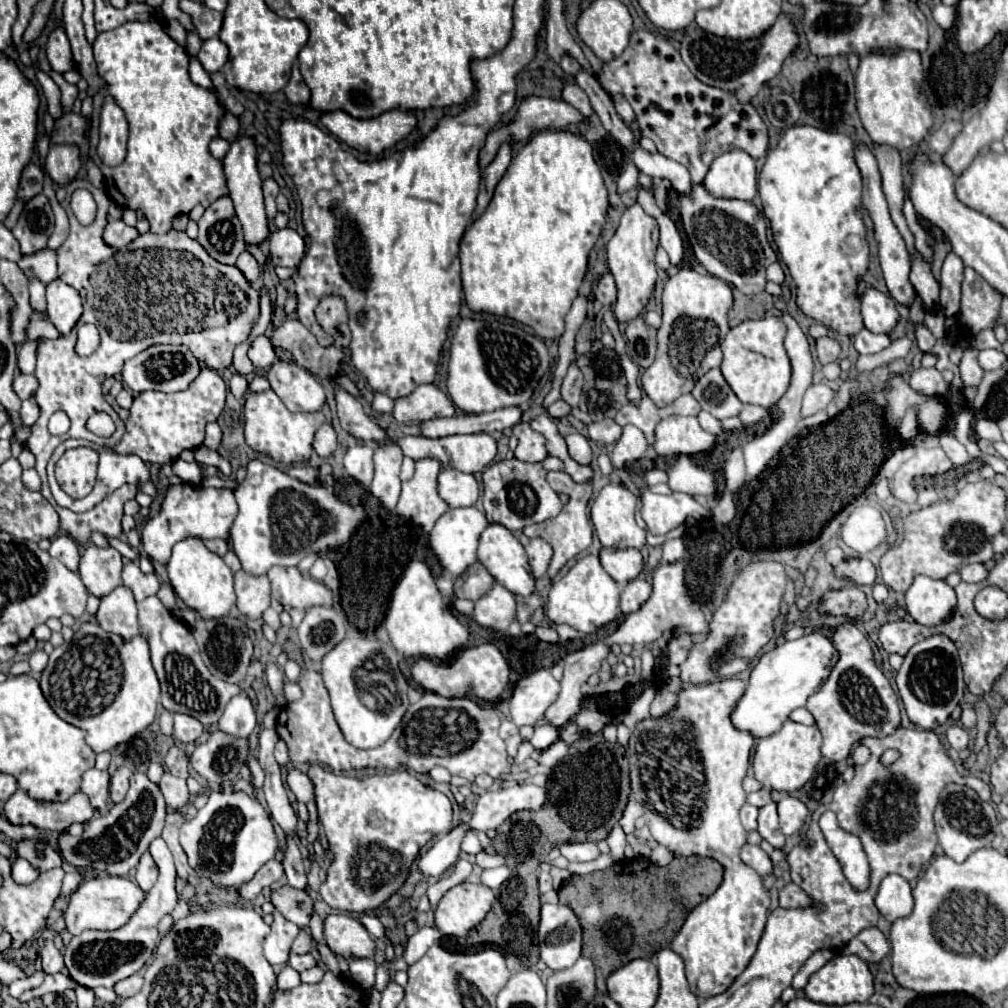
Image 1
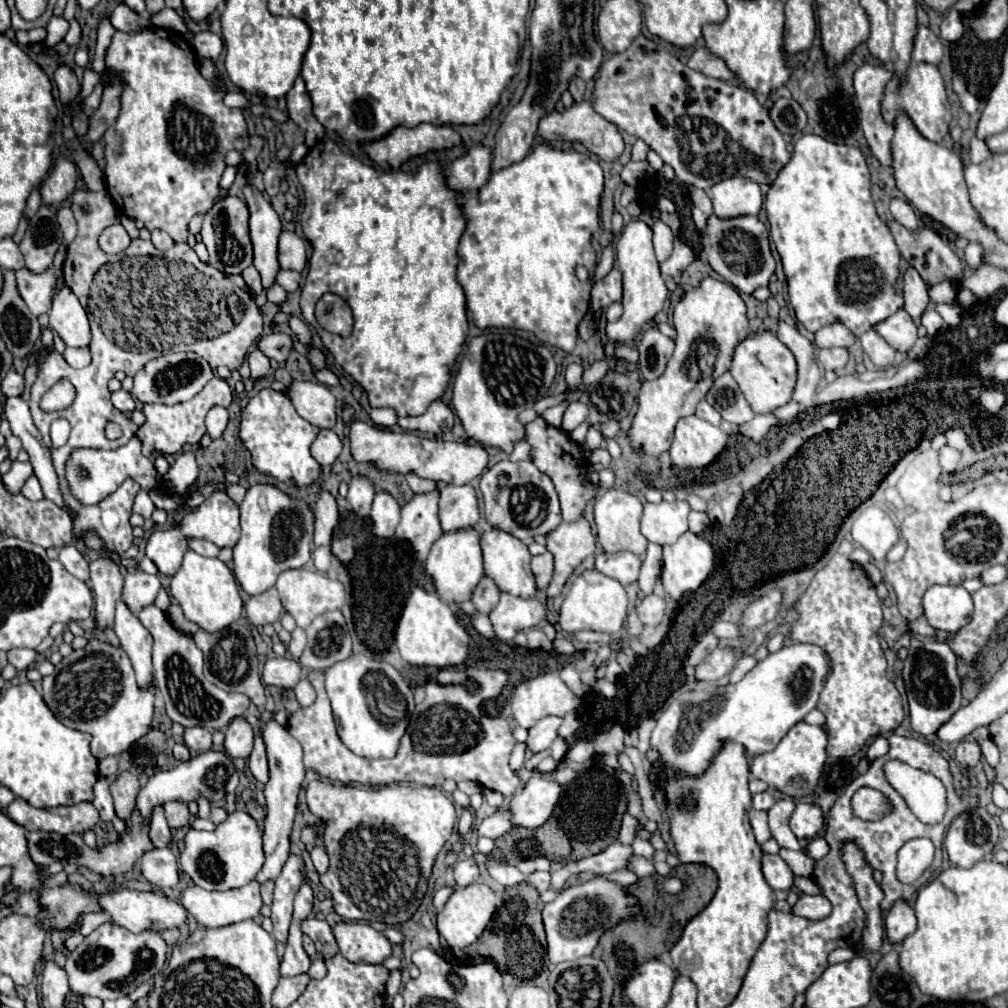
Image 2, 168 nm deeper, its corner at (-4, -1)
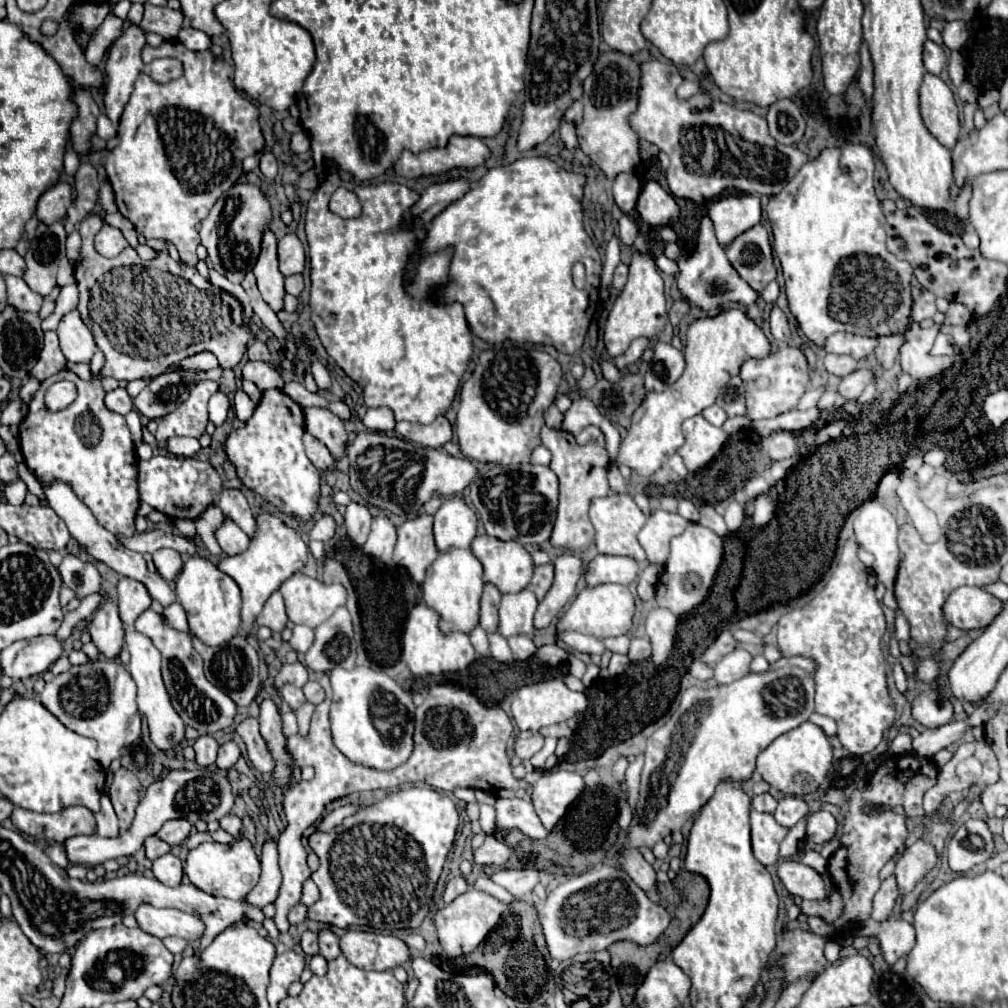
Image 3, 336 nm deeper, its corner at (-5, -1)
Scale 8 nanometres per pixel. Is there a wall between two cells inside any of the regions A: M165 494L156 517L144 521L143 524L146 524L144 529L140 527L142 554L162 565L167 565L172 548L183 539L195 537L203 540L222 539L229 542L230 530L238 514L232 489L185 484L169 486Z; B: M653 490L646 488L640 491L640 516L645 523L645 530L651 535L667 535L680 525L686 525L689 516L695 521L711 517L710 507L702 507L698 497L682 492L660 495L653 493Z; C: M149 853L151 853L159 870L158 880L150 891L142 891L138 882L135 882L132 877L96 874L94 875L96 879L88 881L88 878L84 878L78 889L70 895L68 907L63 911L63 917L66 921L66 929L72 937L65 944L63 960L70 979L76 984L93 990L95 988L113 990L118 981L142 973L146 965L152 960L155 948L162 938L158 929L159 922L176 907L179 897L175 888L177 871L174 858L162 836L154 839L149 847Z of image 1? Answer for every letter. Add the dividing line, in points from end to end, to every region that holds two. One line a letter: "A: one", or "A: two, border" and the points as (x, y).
A: one
B: one
C: two, border (146, 892), (137, 909), (118, 928), (106, 930), (87, 929), (72, 936)

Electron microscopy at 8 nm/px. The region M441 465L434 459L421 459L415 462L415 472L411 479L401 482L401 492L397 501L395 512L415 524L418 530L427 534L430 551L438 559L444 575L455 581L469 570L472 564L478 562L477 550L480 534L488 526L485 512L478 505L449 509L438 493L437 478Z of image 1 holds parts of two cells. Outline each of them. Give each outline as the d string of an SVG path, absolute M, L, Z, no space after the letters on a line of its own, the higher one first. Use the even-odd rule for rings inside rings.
M421 459L415 462L414 476L401 482L401 492L395 512L402 519L415 524L418 530L422 530L423 534L430 534L436 521L449 510L447 503L443 502L437 489L437 478L440 471L441 465L435 462L434 459Z
M478 505L449 509L436 521L430 534L427 534L427 542L430 551L440 562L444 575L453 581L458 580L472 564L478 562L480 534L488 524L485 512Z

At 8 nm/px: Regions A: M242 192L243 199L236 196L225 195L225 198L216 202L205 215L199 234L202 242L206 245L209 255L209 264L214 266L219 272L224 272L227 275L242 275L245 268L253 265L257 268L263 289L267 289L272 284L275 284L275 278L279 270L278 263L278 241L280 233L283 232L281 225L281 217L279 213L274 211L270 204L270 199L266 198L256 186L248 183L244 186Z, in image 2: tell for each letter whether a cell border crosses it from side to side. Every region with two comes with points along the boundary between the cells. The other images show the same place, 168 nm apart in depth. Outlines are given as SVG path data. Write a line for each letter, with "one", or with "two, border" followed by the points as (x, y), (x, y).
A: two, border (243, 198), (248, 210), (248, 235), (252, 247), (253, 264)

